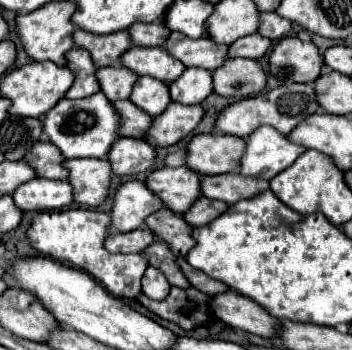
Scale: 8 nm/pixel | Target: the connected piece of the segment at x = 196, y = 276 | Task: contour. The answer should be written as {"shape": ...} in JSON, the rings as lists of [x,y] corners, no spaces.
{"shape":[[[177,258],[177,264],[179,264],[179,268],[181,268],[181,272],[187,276],[187,280],[189,280],[189,284],[191,286],[195,286],[197,290],[201,290],[201,292],[205,292],[205,294],[221,294],[221,292],[225,292],[225,290],[229,290],[227,286],[223,286],[223,282],[215,282],[213,278],[209,278],[207,274],[203,274],[201,270],[195,270],[195,268],[191,268],[189,264],[187,264],[187,260],[185,258]]]}

